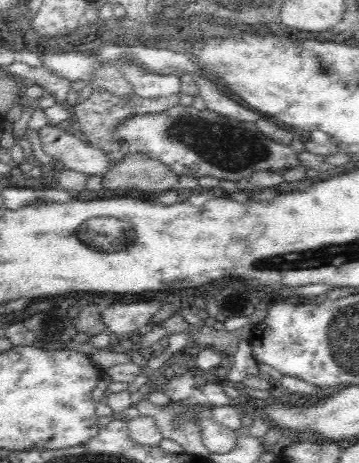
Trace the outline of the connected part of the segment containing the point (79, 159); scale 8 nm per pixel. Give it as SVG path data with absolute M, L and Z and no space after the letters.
M45 125L38 130L43 153L50 156L57 166L75 170L85 175L105 175L113 163L103 151L89 146L60 126Z

